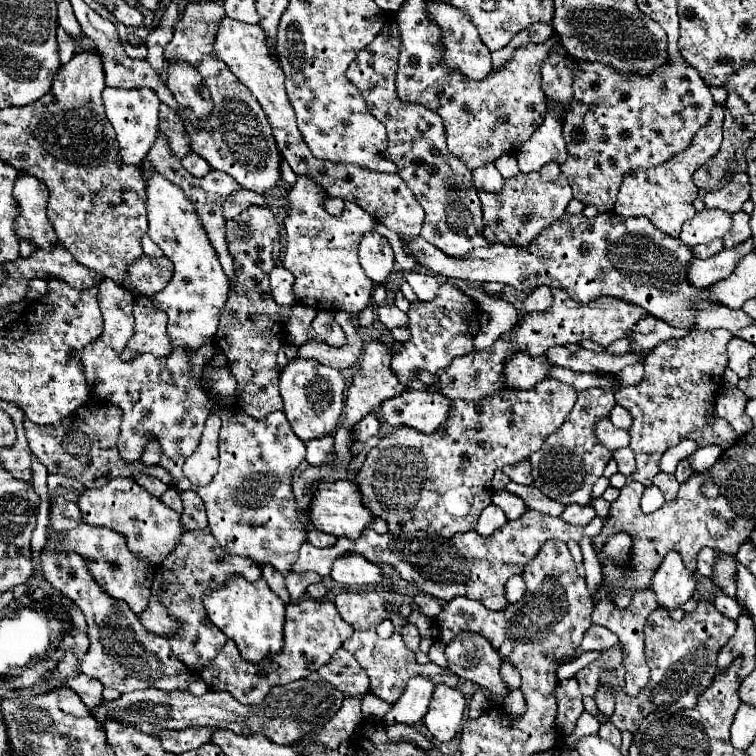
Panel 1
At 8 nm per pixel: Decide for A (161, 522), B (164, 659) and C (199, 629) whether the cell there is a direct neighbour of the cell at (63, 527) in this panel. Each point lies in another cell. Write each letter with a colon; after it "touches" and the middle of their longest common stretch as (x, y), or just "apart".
A: touches (117, 533)
B: touches (90, 574)
C: touches (152, 581)

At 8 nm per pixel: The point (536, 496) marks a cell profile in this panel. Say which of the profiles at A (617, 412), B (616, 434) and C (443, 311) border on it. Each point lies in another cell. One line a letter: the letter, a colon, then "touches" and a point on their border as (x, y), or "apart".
A: apart
B: apart
C: apart

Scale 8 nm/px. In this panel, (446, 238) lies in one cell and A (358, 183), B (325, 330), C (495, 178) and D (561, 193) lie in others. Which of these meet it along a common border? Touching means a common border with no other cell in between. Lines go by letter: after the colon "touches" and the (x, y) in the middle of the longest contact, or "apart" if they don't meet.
A: touches (415, 199)
B: apart
C: touches (472, 180)
D: touches (482, 218)

